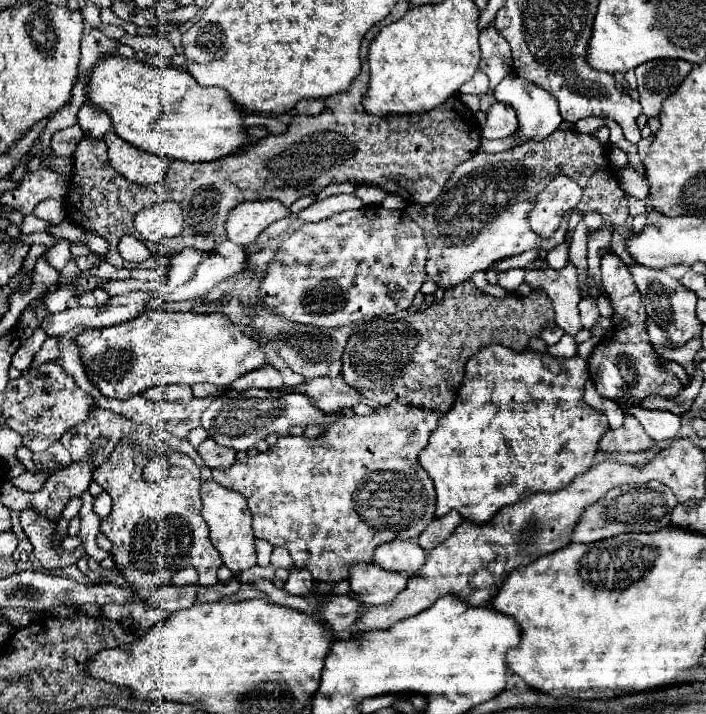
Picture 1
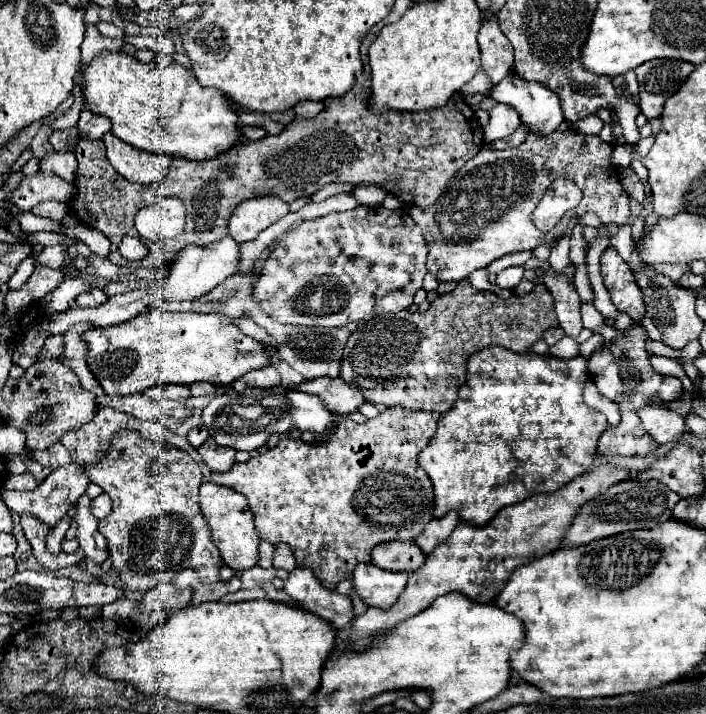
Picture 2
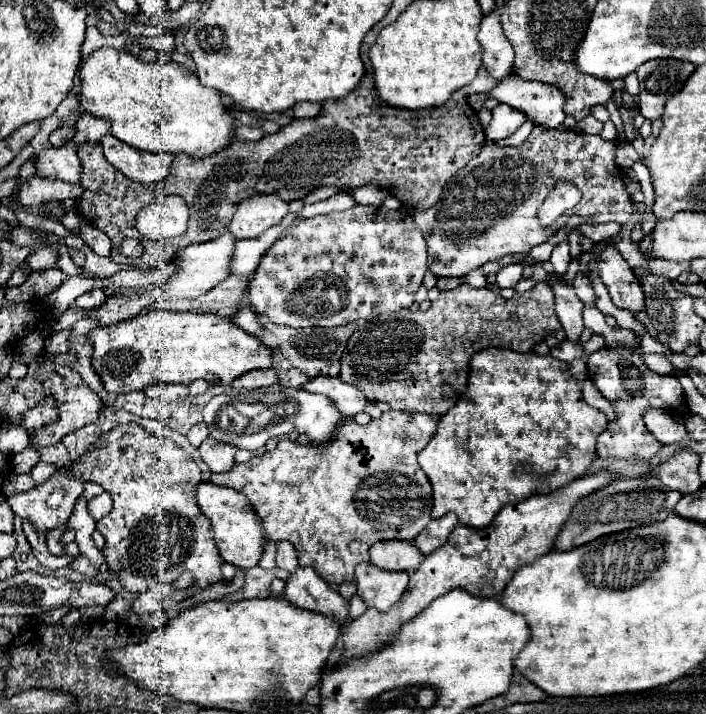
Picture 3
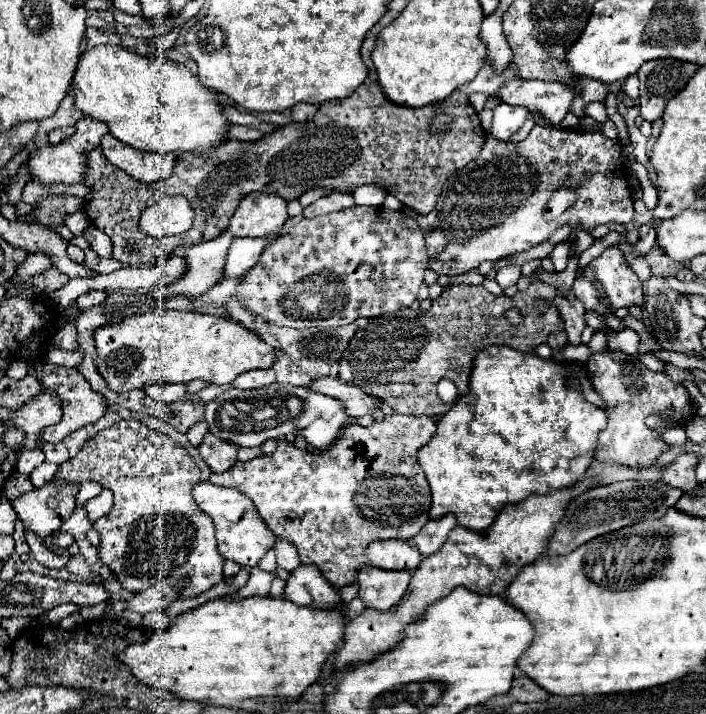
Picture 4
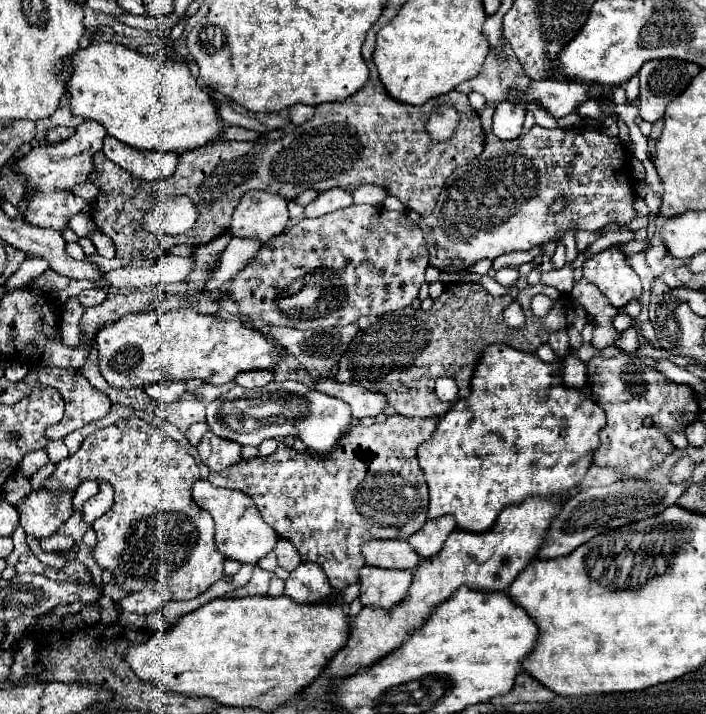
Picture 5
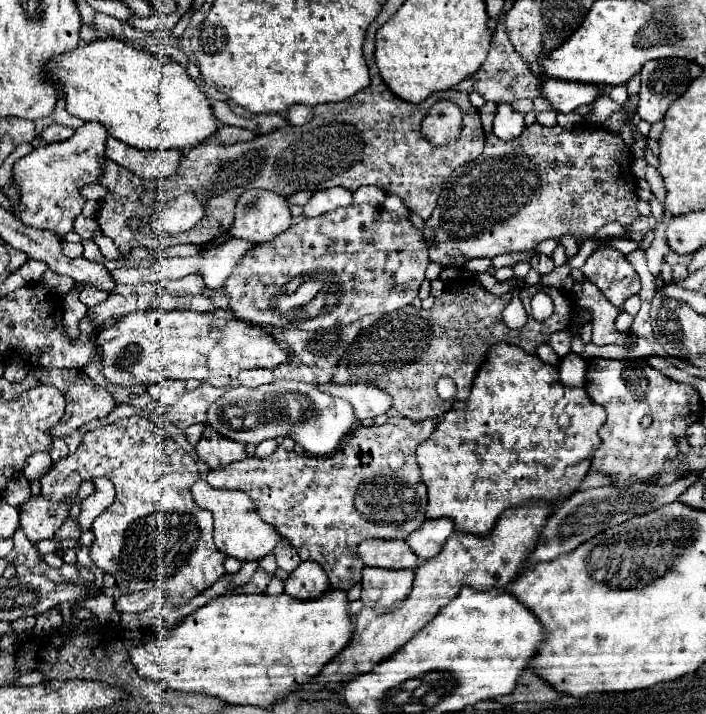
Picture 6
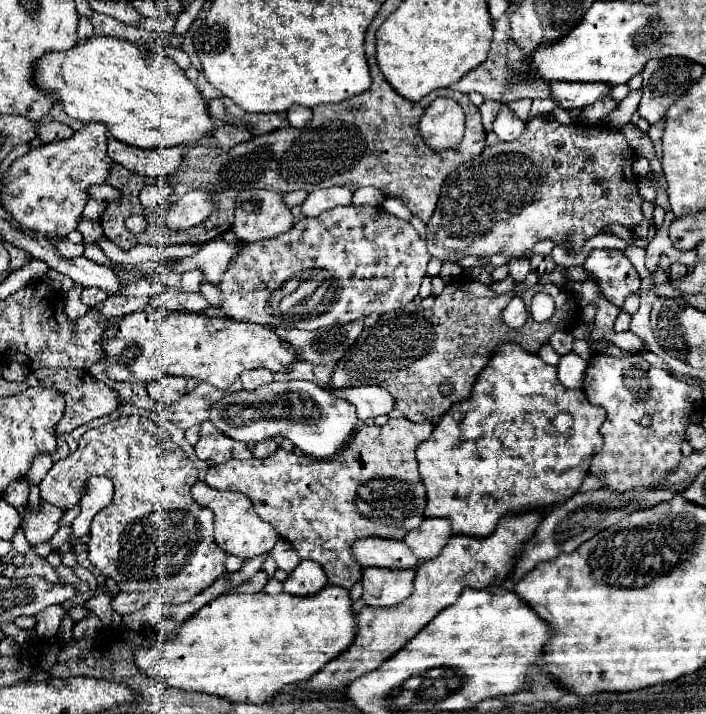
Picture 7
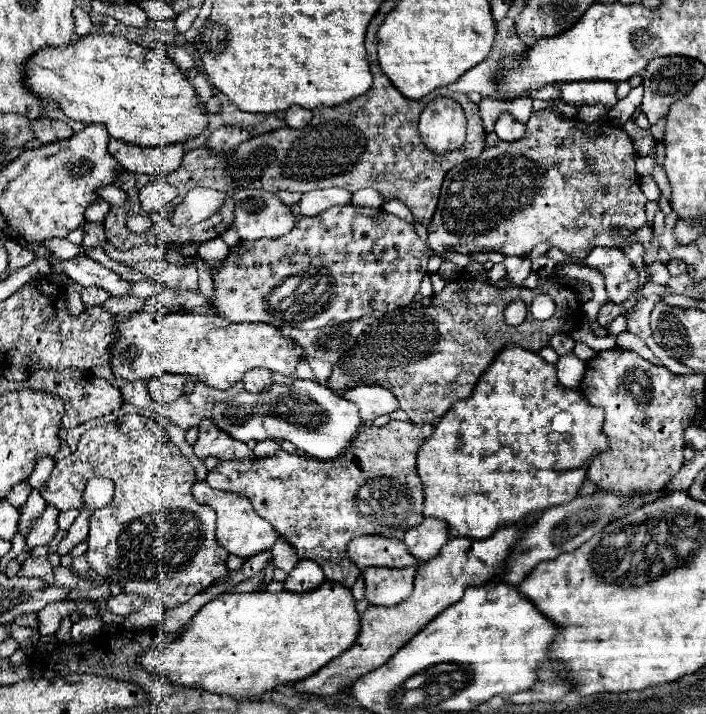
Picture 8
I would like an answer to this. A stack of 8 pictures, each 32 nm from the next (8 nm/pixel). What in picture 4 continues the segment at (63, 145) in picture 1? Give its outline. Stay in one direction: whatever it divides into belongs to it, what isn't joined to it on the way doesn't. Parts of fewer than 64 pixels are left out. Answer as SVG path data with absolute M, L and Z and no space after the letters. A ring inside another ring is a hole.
M66 126L66 128L56 128L56 130L52 130L52 132L50 132L48 140L50 140L50 144L60 144L60 142L64 142L66 138L70 138L72 134L74 134L74 126Z

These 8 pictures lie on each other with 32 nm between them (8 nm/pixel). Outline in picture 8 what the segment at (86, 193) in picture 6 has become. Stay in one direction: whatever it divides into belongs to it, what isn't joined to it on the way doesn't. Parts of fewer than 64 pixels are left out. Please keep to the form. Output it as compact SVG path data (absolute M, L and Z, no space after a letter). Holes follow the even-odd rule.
M106 186L106 188L98 188L98 196L102 200L106 200L110 206L122 206L126 202L126 192L118 186Z

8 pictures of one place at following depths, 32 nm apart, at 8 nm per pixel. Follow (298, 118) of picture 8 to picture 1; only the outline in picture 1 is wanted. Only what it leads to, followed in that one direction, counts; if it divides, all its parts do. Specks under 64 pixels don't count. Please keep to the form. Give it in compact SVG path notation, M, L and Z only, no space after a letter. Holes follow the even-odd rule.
M320 98L320 100L300 100L296 104L296 112L306 114L306 116L316 116L322 110L324 110L324 98Z

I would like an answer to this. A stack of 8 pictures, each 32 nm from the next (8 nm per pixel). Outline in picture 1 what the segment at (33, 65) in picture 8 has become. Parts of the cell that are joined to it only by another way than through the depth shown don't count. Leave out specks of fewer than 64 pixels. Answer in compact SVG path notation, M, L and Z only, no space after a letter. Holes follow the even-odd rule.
M104 56L88 76L88 100L110 114L112 128L120 138L140 150L160 154L168 160L212 162L232 156L250 144L242 112L228 92L224 92L224 88L202 88L182 68L158 68L120 56Z

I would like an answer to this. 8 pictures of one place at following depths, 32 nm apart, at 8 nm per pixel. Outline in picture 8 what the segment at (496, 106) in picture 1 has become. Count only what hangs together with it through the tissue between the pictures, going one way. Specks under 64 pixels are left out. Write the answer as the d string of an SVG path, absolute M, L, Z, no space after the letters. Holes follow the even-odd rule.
M508 112L500 114L500 118L494 124L494 132L498 134L498 138L506 140L506 142L520 140L520 136L524 136L524 130L526 130L526 126L522 122L514 120L512 114L508 114Z

